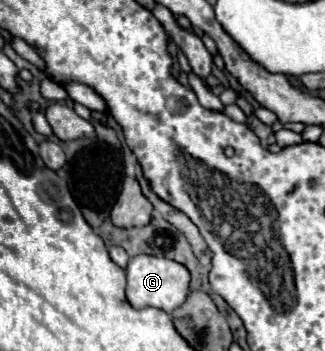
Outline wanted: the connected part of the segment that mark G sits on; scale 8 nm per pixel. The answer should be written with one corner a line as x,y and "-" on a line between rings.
136,255
130,259
126,267
128,275
128,287
126,287
126,299
132,307
158,307
166,313
172,313
190,293
190,271
172,259
166,257
154,257
154,255

